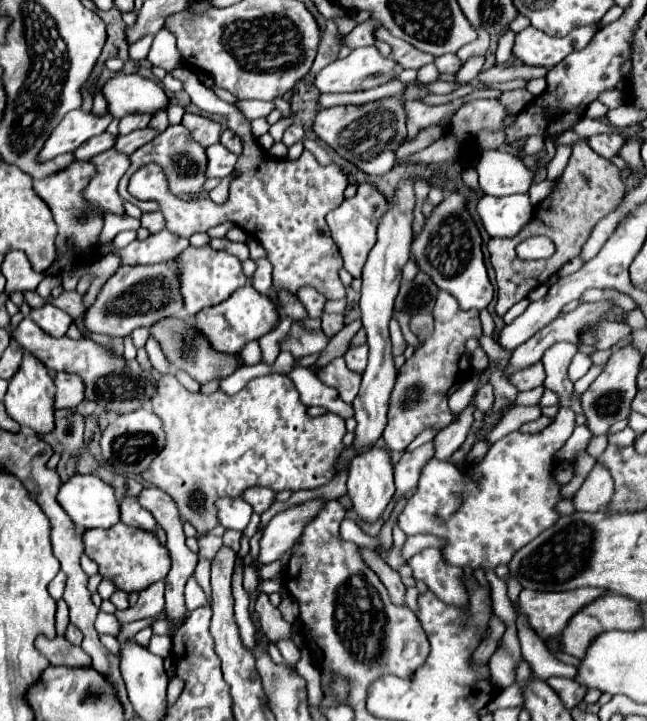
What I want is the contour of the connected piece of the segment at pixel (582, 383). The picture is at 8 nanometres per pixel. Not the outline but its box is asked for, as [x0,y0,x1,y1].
[574,366,602,398]

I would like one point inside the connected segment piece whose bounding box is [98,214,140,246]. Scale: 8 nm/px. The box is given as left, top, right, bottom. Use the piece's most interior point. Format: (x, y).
(112, 224)

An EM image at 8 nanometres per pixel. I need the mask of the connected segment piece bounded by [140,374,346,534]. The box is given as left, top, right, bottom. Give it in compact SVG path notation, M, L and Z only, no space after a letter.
M164 374L160 380L156 380L152 408L162 420L166 444L140 476L170 494L178 506L180 516L190 522L198 534L208 534L212 528L220 526L216 500L242 498L242 494L252 486L272 486L274 492L290 488L296 492L302 488L312 490L328 484L334 476L334 462L344 448L344 420L330 412L318 418L308 416L294 384L284 374L252 378L238 394L232 396L224 394L222 390L212 394L190 392L172 374Z

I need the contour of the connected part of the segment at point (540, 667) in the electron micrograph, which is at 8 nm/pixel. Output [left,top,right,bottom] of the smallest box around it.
[518,616,576,680]

